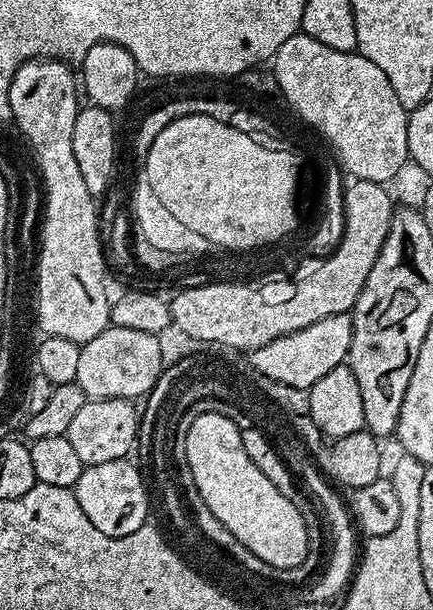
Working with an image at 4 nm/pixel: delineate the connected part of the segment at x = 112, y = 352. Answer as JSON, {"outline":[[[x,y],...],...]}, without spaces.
{"outline":[[[108,325],[107,329],[93,336],[93,340],[80,345],[74,382],[87,393],[88,399],[142,399],[155,389],[155,384],[165,369],[163,346],[159,341],[156,335],[137,332],[137,328]]]}

